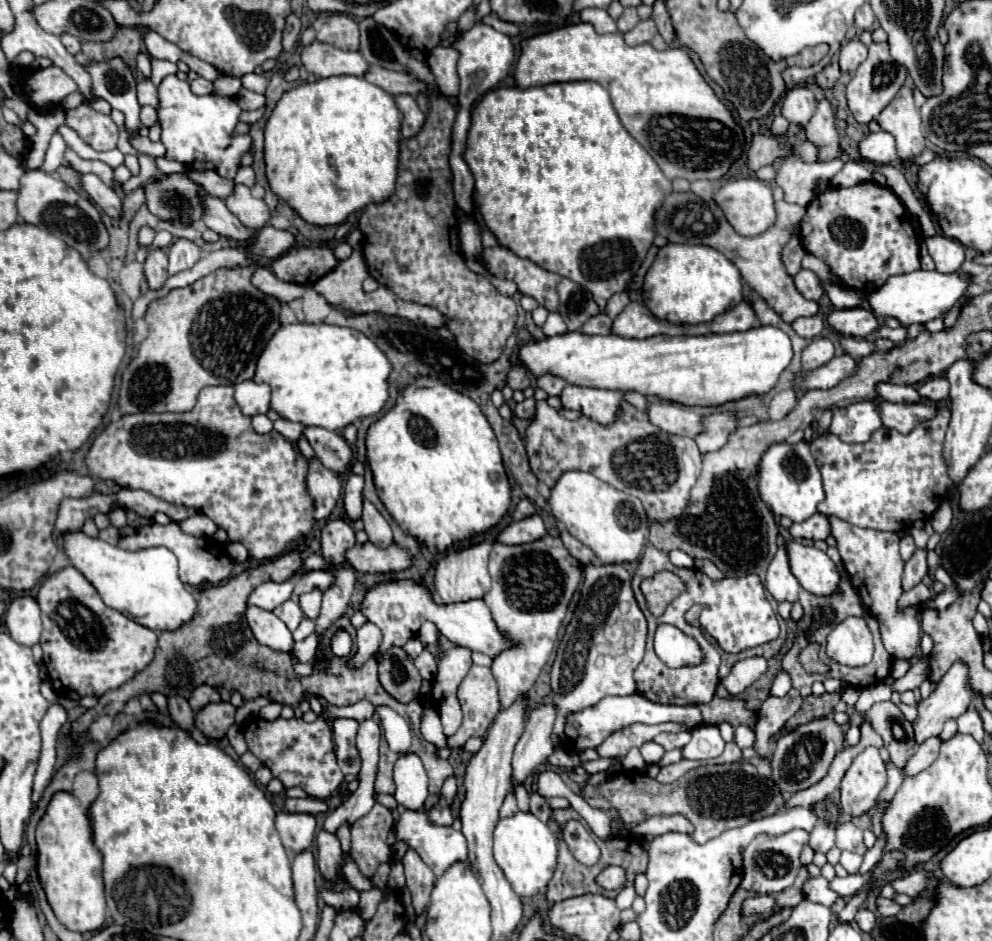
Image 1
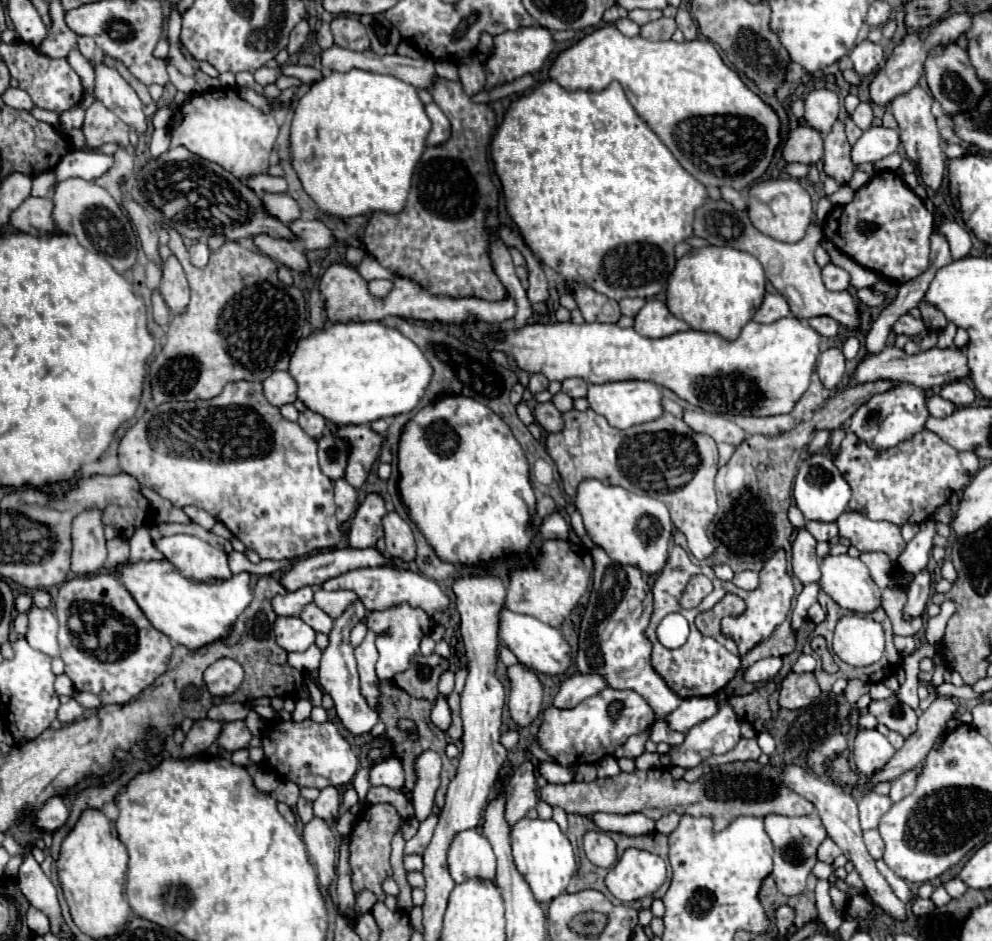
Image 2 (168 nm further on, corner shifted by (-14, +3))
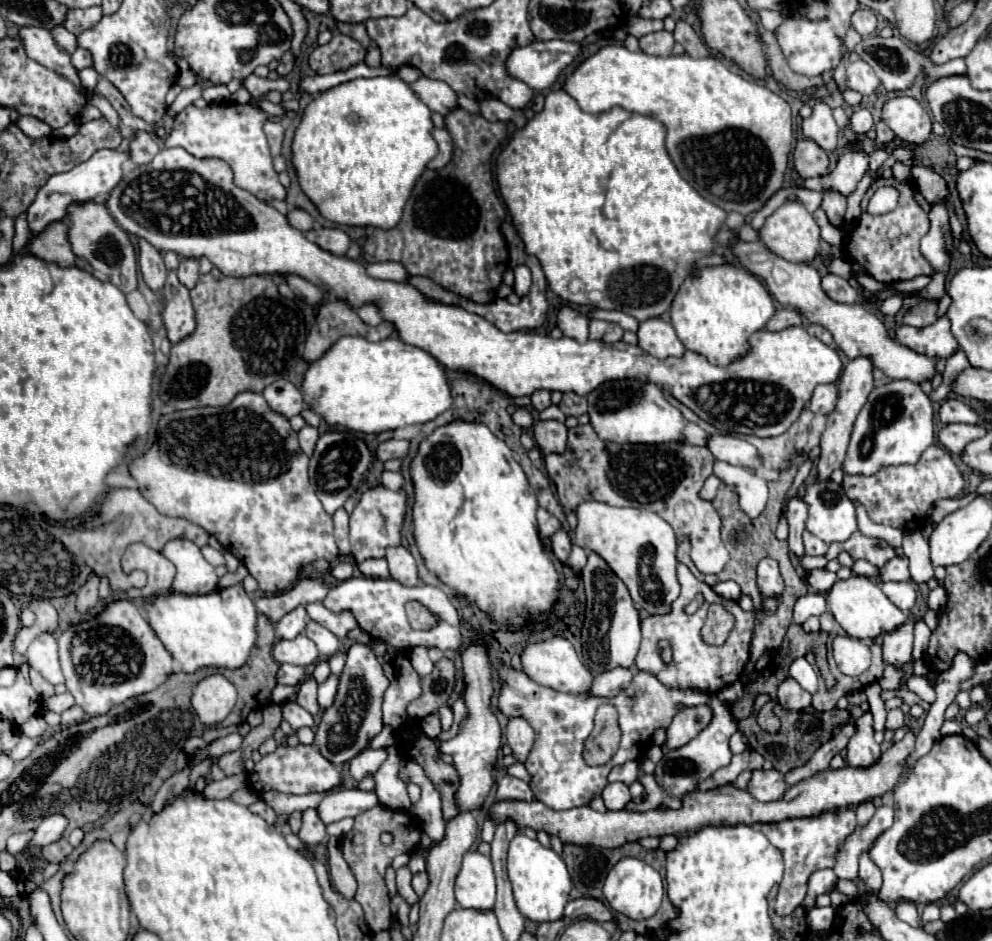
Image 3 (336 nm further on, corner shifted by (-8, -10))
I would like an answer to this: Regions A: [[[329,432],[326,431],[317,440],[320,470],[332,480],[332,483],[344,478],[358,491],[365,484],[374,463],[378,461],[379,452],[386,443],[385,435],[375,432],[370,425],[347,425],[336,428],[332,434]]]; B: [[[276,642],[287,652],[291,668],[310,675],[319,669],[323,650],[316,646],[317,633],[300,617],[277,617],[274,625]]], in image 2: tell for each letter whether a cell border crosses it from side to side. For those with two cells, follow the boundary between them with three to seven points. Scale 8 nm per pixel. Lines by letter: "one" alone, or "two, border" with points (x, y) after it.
A: two, border (334, 431), (348, 441), (351, 449), (343, 477)
B: two, border (314, 643), (303, 651), (287, 653)

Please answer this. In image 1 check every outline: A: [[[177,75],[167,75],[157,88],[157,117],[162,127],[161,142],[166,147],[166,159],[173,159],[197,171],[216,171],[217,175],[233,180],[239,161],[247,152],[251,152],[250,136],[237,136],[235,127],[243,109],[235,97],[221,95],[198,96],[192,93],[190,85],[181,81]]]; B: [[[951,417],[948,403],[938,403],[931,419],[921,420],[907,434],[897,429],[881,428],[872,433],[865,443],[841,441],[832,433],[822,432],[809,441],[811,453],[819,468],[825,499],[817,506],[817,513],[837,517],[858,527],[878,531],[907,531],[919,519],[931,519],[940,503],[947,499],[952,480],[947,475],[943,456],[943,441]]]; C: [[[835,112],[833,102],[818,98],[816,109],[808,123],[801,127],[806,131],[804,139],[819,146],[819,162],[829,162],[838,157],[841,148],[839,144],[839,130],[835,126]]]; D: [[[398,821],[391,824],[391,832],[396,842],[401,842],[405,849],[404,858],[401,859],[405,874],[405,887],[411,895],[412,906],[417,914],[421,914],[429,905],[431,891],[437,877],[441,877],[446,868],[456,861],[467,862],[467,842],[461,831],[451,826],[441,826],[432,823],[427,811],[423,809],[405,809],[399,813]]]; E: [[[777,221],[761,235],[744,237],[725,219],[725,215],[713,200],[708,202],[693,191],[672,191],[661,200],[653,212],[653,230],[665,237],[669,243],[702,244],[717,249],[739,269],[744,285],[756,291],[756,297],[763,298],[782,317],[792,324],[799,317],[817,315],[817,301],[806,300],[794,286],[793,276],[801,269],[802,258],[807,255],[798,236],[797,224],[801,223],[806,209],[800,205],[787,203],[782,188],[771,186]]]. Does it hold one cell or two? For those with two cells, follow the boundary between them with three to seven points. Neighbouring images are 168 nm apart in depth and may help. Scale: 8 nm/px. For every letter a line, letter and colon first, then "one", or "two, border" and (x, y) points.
A: one
B: one
C: one
D: two, border (406, 848), (410, 847), (436, 877)
E: two, border (797, 233), (781, 247), (780, 251), (783, 268), (792, 276)

